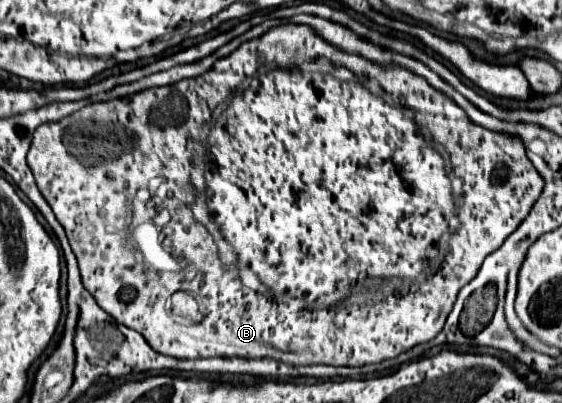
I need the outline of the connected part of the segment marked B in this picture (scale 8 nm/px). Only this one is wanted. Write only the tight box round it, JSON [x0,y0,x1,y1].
[28,24,544,366]

